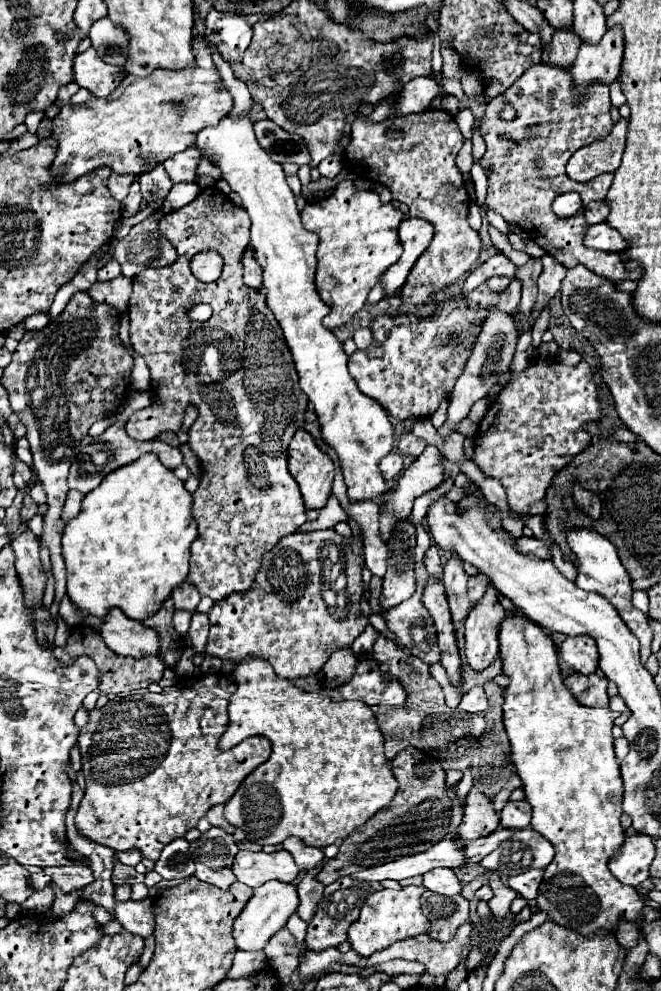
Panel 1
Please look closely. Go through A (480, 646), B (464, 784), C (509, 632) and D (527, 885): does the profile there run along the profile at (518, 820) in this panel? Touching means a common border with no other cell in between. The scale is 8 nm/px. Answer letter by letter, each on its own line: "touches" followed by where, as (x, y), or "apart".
A: apart
B: apart
C: touches (531, 810)
D: apart

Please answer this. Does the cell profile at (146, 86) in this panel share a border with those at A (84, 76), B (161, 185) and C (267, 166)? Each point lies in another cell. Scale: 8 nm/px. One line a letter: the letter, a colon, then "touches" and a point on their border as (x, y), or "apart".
A: touches (113, 89)
B: touches (150, 168)
C: touches (208, 126)

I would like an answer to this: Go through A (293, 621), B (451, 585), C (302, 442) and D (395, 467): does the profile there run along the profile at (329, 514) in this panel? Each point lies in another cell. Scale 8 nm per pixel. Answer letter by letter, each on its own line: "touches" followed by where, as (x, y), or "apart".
A: touches (315, 529)
B: apart
C: touches (326, 503)
D: apart

